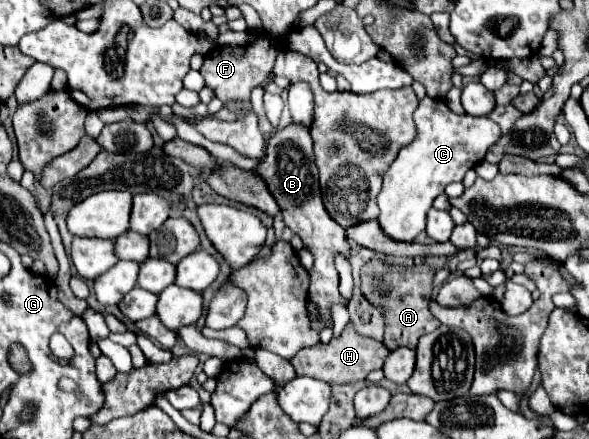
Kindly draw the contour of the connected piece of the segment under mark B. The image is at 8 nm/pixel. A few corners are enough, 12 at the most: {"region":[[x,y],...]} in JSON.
{"region":[[259,115],[267,181],[285,225],[313,253],[309,295],[331,321],[335,257],[351,255],[323,207],[309,129]]}

